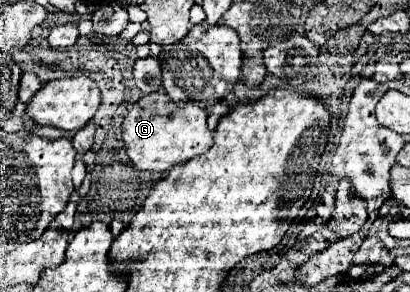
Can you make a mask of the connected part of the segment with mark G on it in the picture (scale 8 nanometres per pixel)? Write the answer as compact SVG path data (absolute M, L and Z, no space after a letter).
M163 89L149 93L135 101L123 119L123 145L137 169L169 171L181 161L207 153L213 145L213 135L207 127L207 111L195 103L185 103L179 107L165 95Z

